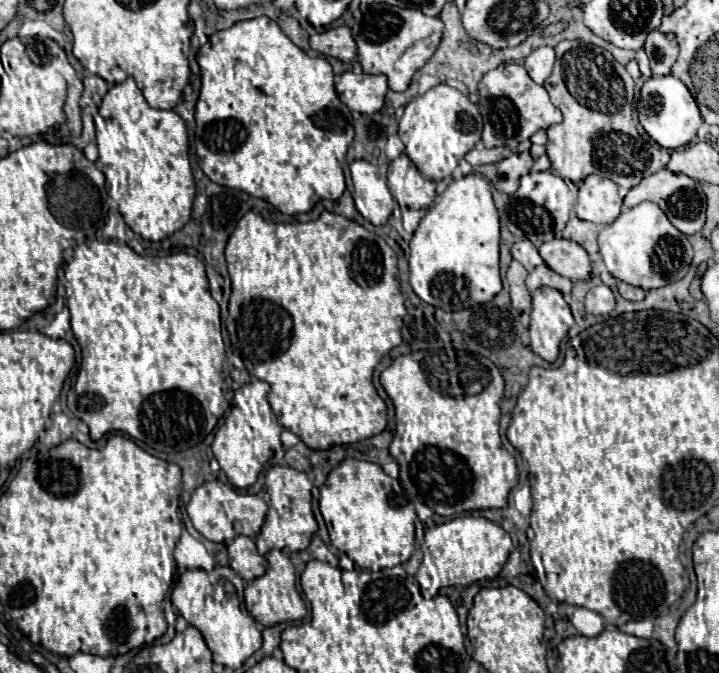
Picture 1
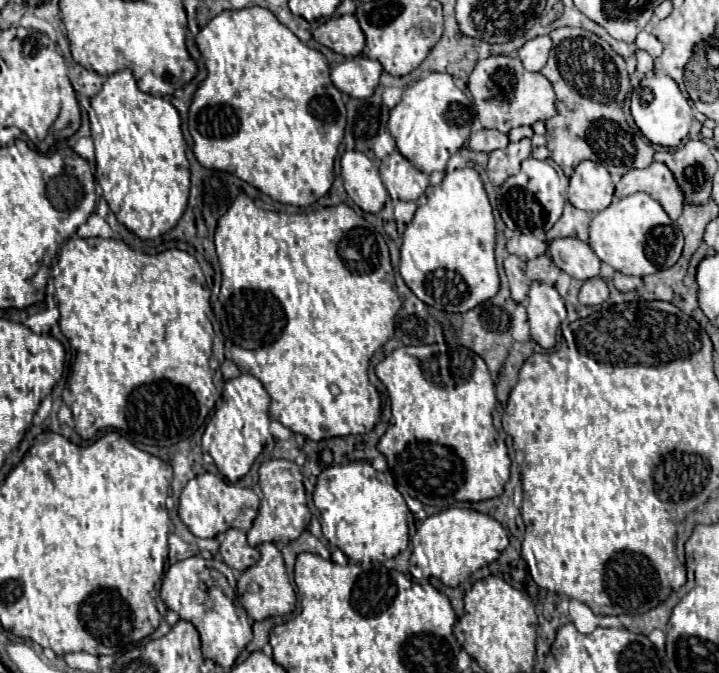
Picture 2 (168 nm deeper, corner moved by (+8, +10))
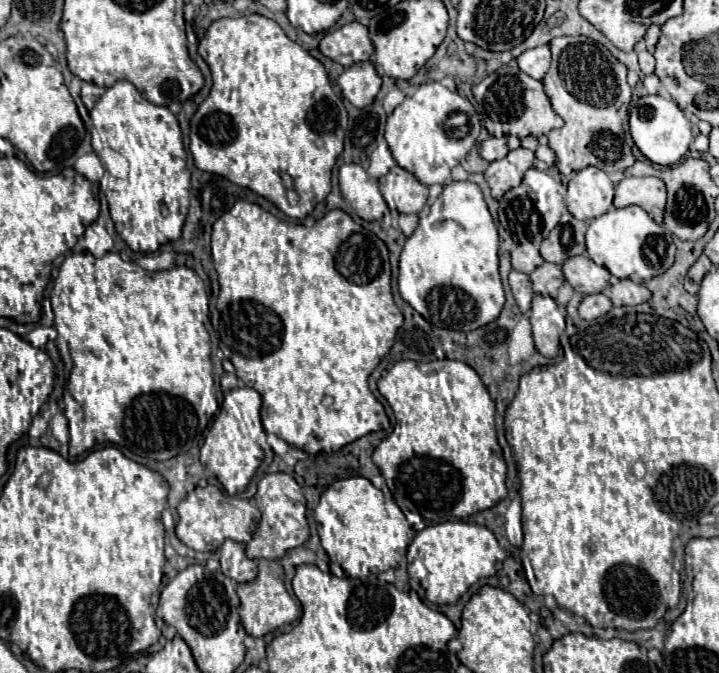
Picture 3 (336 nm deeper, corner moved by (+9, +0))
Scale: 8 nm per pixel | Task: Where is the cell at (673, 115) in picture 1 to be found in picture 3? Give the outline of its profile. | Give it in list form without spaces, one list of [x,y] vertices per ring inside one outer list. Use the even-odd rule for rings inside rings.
[[[659,94],[641,96],[637,100],[637,104],[633,106],[631,116],[629,116],[629,126],[631,126],[631,136],[633,136],[633,142],[637,144],[637,148],[651,162],[661,164],[661,166],[671,166],[671,164],[679,162],[687,154],[689,144],[693,140],[691,122],[687,120],[687,116],[679,110],[679,106],[673,100],[667,100]]]

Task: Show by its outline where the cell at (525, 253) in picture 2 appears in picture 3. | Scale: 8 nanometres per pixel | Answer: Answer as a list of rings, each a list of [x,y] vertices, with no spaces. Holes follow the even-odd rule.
[[[527,242],[527,244],[519,244],[513,252],[511,252],[511,264],[515,270],[519,272],[525,272],[525,274],[531,274],[537,266],[541,266],[545,260],[541,258],[539,250]]]

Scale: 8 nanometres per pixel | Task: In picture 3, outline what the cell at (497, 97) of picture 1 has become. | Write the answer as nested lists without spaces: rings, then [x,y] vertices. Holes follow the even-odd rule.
[[[501,66],[479,84],[473,86],[473,96],[477,102],[477,110],[487,132],[495,138],[501,136],[541,136],[553,128],[561,128],[563,120],[553,112],[547,94],[543,92],[543,84],[515,66]]]

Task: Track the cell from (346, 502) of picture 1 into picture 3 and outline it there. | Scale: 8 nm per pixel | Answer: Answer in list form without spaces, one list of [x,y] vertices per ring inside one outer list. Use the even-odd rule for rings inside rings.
[[[361,476],[333,482],[321,494],[313,516],[319,522],[321,546],[330,562],[339,564],[351,578],[366,579],[371,574],[395,568],[413,534],[399,506],[393,500],[387,500],[379,488]]]

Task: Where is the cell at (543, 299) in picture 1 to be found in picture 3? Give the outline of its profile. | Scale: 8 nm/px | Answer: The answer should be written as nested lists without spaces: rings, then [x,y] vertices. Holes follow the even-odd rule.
[[[535,294],[529,320],[539,354],[543,354],[545,358],[555,358],[559,350],[559,336],[566,327],[565,314],[559,312],[559,306],[551,296]]]

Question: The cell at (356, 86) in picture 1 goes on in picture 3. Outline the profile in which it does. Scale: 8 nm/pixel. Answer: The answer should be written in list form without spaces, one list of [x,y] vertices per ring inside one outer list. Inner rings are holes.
[[[359,62],[349,66],[337,78],[337,86],[353,106],[365,108],[375,100],[381,88],[381,76],[375,72],[371,62]]]

